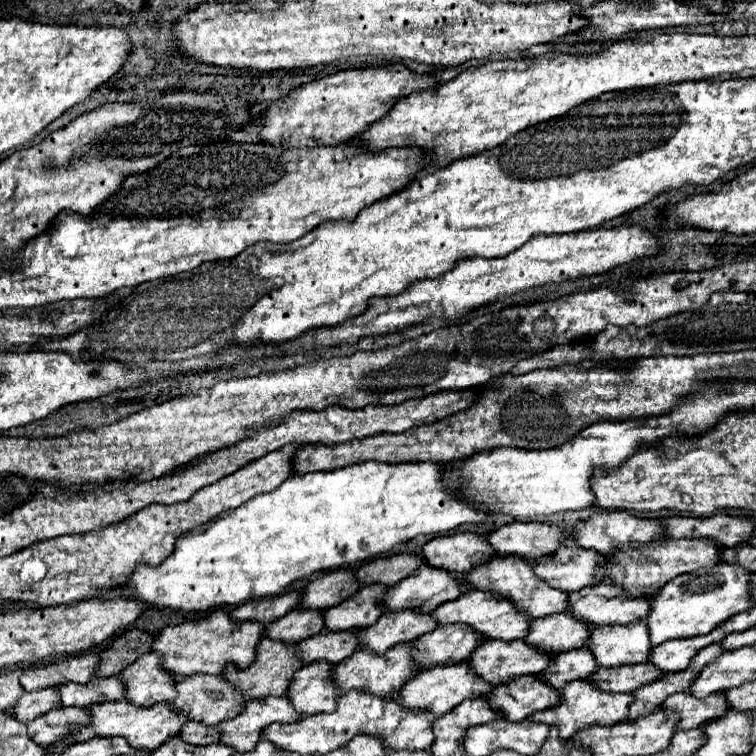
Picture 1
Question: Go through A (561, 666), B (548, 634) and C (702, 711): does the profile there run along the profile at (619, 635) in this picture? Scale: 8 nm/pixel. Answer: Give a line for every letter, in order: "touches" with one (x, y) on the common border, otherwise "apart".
A: touches (593, 655)
B: touches (589, 636)
C: apart

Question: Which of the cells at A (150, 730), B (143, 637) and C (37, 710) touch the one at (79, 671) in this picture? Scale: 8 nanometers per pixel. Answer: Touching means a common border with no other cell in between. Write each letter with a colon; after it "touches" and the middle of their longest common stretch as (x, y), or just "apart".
A: apart
B: touches (100, 663)
C: touches (42, 687)

